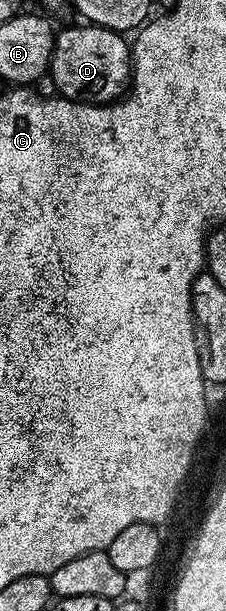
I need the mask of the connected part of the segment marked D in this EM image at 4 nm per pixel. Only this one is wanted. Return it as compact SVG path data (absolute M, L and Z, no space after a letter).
M79 23L55 34L52 42L50 78L56 84L55 92L70 101L87 101L89 105L110 105L129 92L132 76L132 50L125 34L115 33L101 25Z

